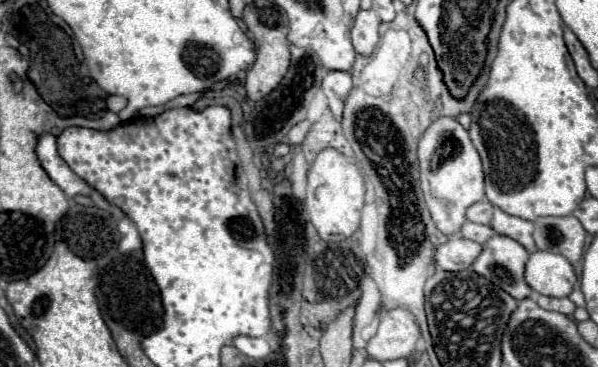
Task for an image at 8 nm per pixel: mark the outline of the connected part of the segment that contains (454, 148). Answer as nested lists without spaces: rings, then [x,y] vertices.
[[[438,118],[420,140],[420,182],[432,220],[446,236],[460,232],[466,222],[466,210],[484,200],[484,172],[468,132],[454,118]]]

